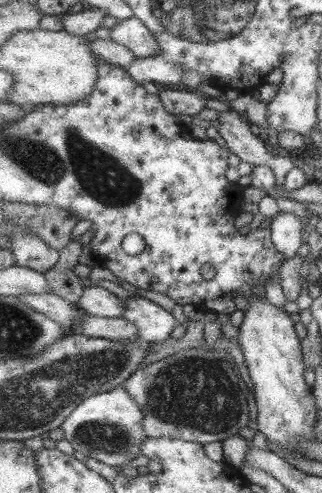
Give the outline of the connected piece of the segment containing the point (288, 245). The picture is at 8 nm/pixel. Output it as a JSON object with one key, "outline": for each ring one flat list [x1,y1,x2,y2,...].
{"outline":[[281,212,272,220,270,225,271,237,276,248,286,259,297,256,299,247,305,243,305,234,301,219,293,213]]}

